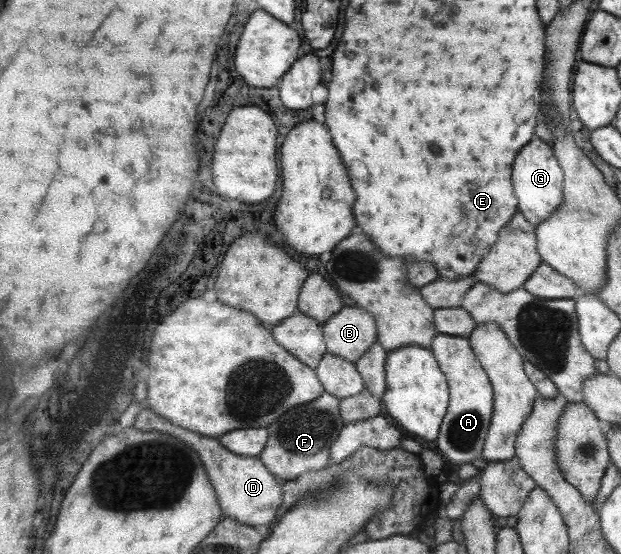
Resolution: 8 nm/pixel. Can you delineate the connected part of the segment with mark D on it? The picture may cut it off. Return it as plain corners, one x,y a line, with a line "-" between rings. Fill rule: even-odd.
148,407
136,416
133,426
144,431
166,431
166,434
180,438
191,448
194,448
201,456
207,474
217,491
224,516
252,527
268,527
270,523
277,520
279,507
283,505
283,485
286,481
274,475
259,457
238,455
222,445
219,437
203,436
198,432
190,431
188,428
178,427
168,418
162,421
162,417
156,415

